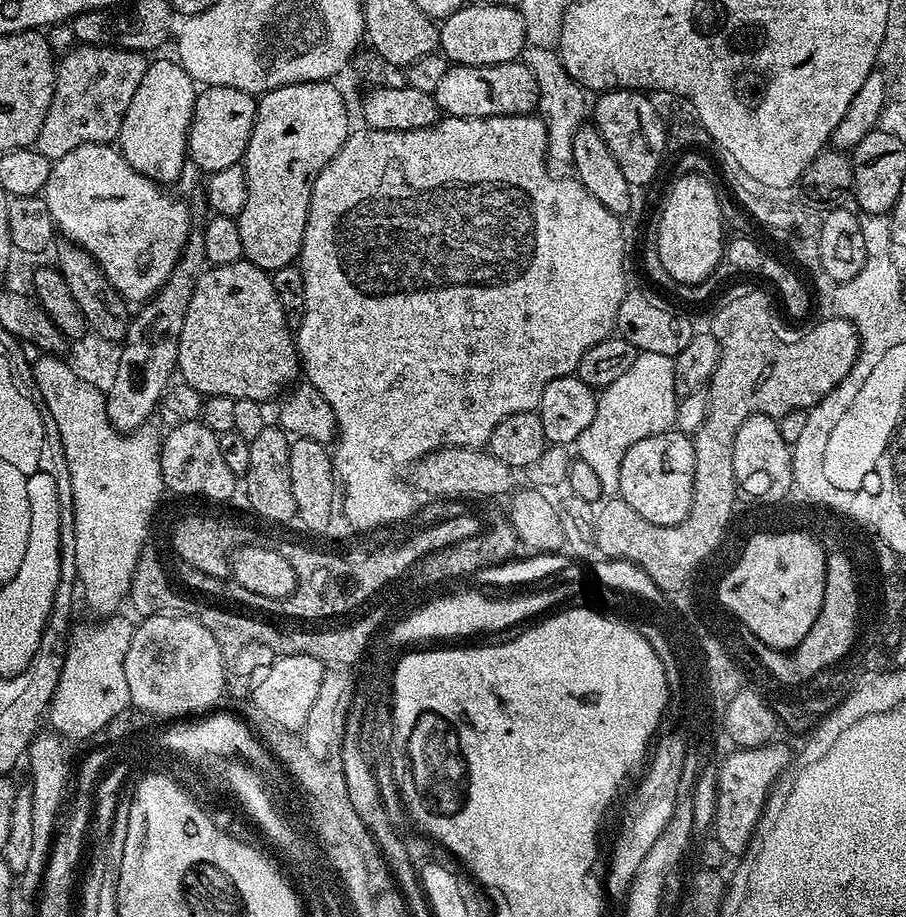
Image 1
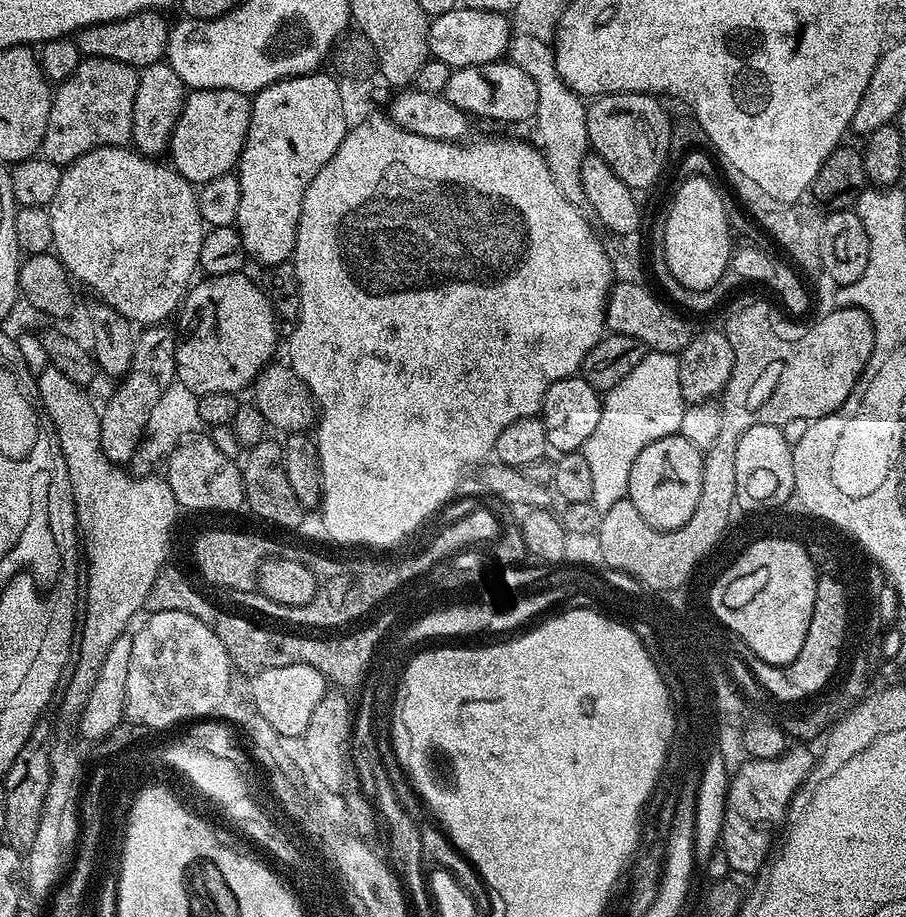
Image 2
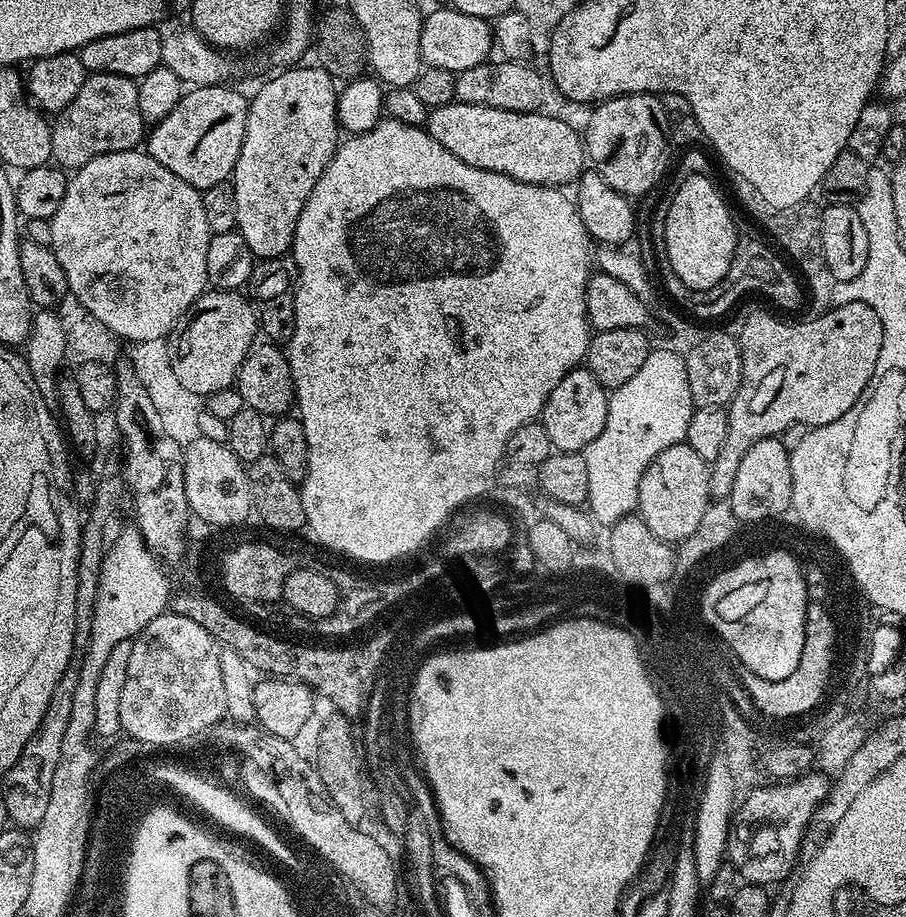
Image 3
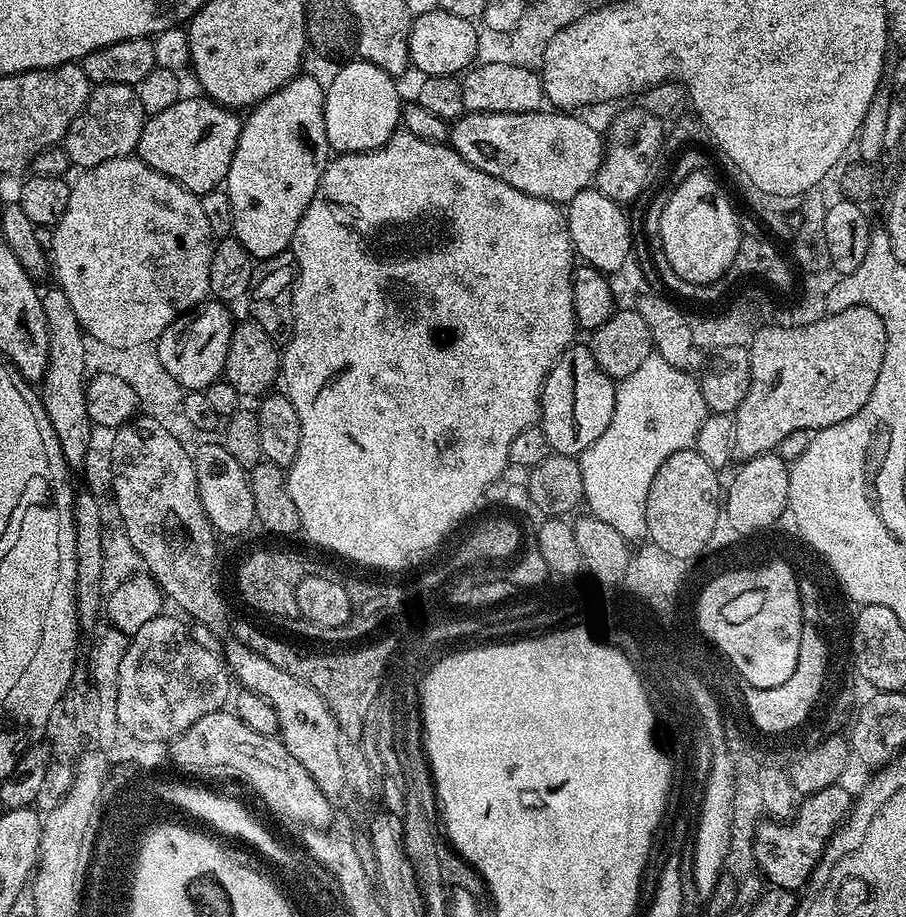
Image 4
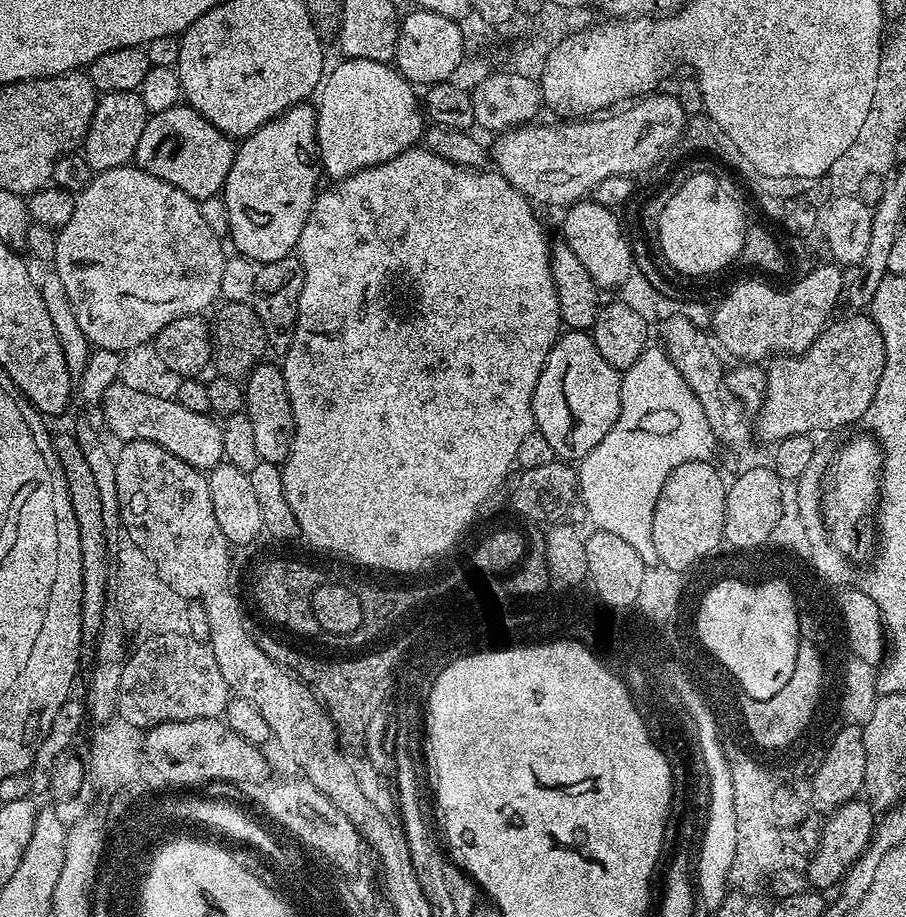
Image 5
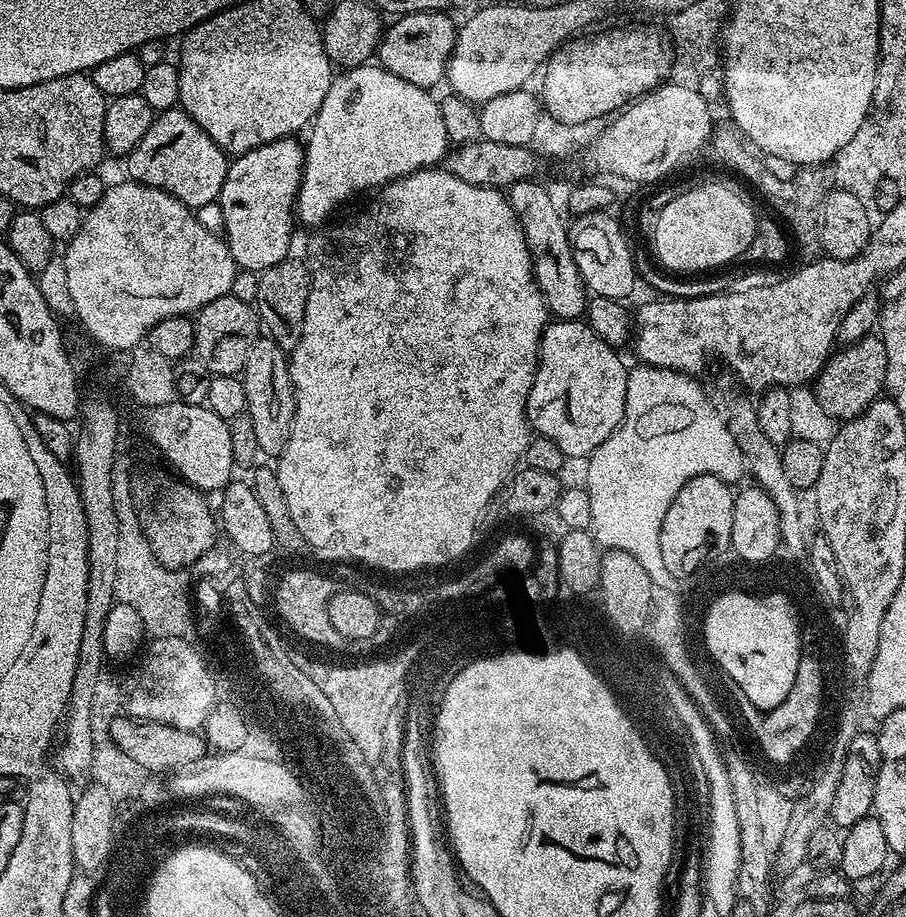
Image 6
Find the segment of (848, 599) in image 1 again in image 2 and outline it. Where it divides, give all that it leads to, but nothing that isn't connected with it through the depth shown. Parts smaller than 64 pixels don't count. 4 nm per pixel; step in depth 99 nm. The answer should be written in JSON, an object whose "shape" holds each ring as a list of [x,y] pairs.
{"shape":[[[824,574],[816,581],[814,590],[814,614],[810,618],[810,630],[806,630],[806,642],[802,642],[802,650],[798,654],[800,660],[786,665],[771,664],[763,659],[751,659],[752,667],[760,680],[764,681],[768,696],[776,692],[776,696],[784,700],[785,705],[795,704],[798,700],[806,700],[809,696],[828,687],[841,668],[836,665],[836,654],[840,648],[841,632],[850,627],[850,613],[846,606],[846,588],[835,575]]]}

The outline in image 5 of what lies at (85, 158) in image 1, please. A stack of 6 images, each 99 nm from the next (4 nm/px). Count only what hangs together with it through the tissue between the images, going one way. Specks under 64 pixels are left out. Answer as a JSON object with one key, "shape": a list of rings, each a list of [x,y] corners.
{"shape":[[[135,166],[111,168],[105,172],[97,172],[92,181],[76,196],[74,214],[66,226],[56,232],[58,250],[54,261],[54,274],[66,286],[66,295],[70,298],[70,306],[74,306],[74,314],[78,317],[78,326],[82,326],[82,334],[86,334],[89,344],[97,349],[105,348],[123,354],[128,349],[155,341],[156,335],[170,322],[183,316],[194,316],[203,313],[212,303],[217,303],[220,296],[220,282],[222,280],[222,266],[226,259],[226,251],[222,245],[221,237],[206,226],[200,213],[200,205],[192,197],[186,195],[178,186],[170,186],[170,182],[162,182],[162,178],[154,178],[154,174],[142,171]]]}

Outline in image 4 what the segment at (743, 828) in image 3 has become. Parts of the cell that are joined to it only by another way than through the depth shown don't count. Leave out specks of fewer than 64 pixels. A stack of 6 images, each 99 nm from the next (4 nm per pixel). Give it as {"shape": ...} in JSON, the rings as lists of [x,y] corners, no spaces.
{"shape":[[[837,782],[828,788],[817,792],[817,799],[804,808],[800,822],[797,826],[787,828],[787,826],[760,826],[755,834],[755,867],[759,875],[771,887],[786,888],[789,890],[800,890],[800,887],[812,876],[812,871],[820,864],[820,859],[824,856],[824,851],[828,848],[828,839],[836,832],[836,827],[843,825],[847,821],[854,803],[853,793],[848,793],[843,788],[843,783]]]}

